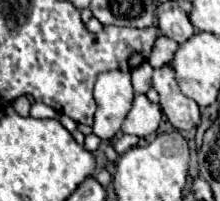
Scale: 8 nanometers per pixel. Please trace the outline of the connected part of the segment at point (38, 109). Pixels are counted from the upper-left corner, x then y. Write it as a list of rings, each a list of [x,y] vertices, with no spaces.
[[[33,102],[31,105],[30,116],[34,118],[55,118],[56,115],[55,110],[43,103]]]

